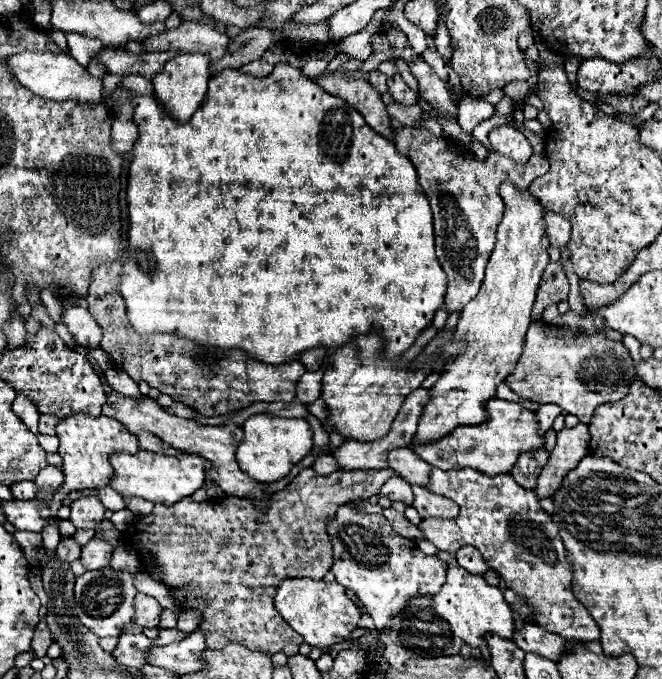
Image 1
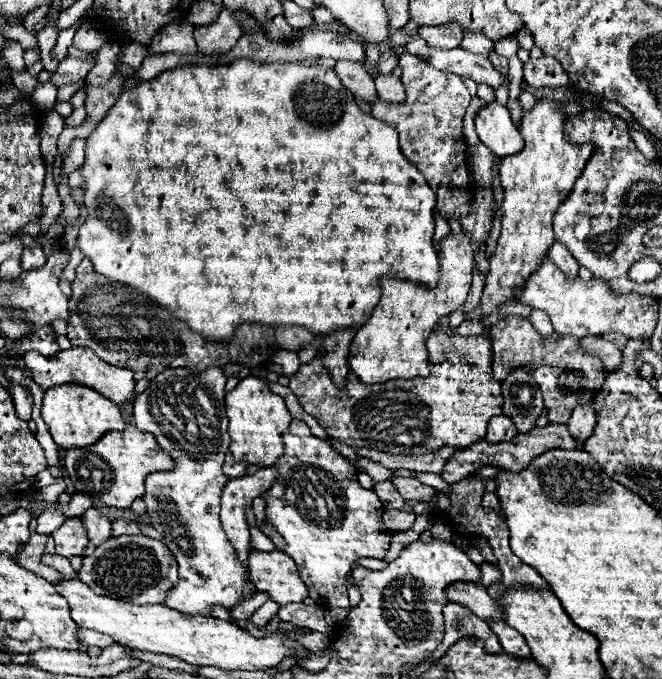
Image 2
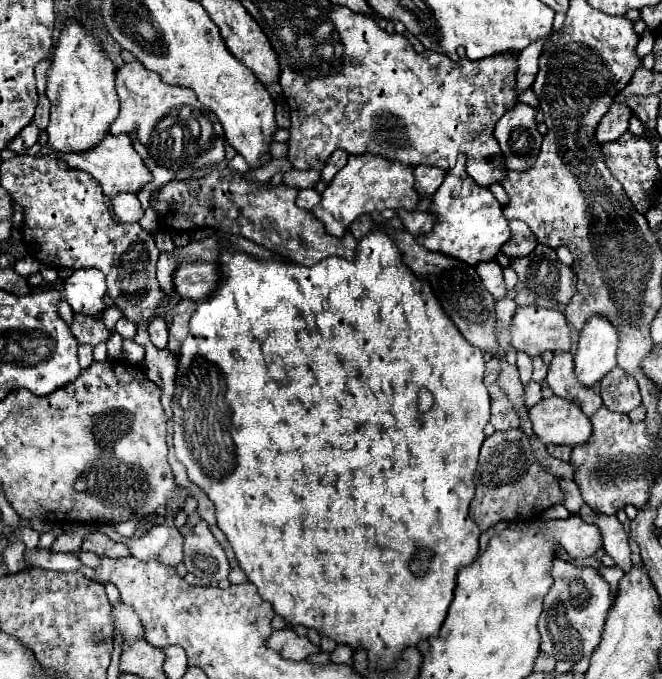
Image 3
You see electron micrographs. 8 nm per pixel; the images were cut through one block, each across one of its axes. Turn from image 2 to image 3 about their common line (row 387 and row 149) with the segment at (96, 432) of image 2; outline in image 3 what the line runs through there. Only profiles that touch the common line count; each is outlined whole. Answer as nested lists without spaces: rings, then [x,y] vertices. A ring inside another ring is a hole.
[[[68,18],[58,36],[50,58],[46,96],[52,104],[48,144],[52,150],[82,152],[96,146],[118,116],[118,94],[114,88],[114,64],[102,48],[102,42],[78,20]]]

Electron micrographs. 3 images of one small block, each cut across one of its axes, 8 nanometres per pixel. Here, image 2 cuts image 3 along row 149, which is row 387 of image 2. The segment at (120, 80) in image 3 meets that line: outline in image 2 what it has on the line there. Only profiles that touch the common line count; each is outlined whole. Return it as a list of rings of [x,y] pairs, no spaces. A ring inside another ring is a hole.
[[[212,366],[204,372],[192,372],[190,368],[168,368],[160,372],[156,378],[150,380],[148,388],[136,398],[134,402],[134,424],[142,432],[150,432],[156,436],[160,448],[164,448],[174,458],[174,468],[166,472],[152,472],[146,476],[146,516],[150,518],[152,526],[162,534],[164,544],[172,550],[178,560],[180,580],[172,594],[166,600],[166,606],[184,612],[184,614],[202,614],[210,616],[214,606],[224,606],[232,610],[238,606],[244,596],[244,586],[252,586],[246,578],[246,570],[238,560],[236,550],[232,548],[222,522],[220,522],[220,494],[222,488],[228,484],[228,476],[222,472],[224,454],[230,446],[228,436],[228,418],[224,412],[224,368]]]

